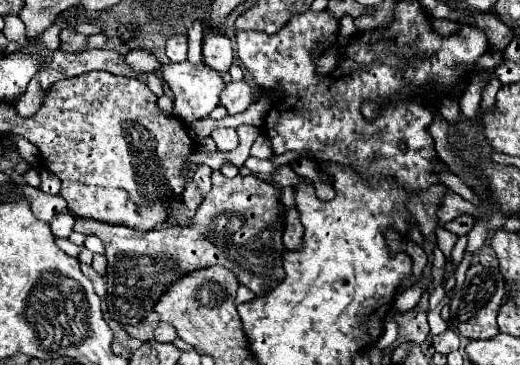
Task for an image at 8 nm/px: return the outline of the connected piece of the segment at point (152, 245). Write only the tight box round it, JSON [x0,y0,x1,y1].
[73,171,285,325]

